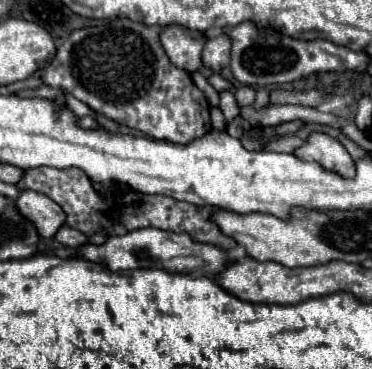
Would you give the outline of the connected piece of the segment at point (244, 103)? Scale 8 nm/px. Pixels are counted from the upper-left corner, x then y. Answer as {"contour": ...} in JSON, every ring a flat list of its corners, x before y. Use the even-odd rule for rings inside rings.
{"contour":[[240,87,240,89,236,89,234,97,236,97,236,103,240,109,248,107,254,103,254,89,252,87]]}

